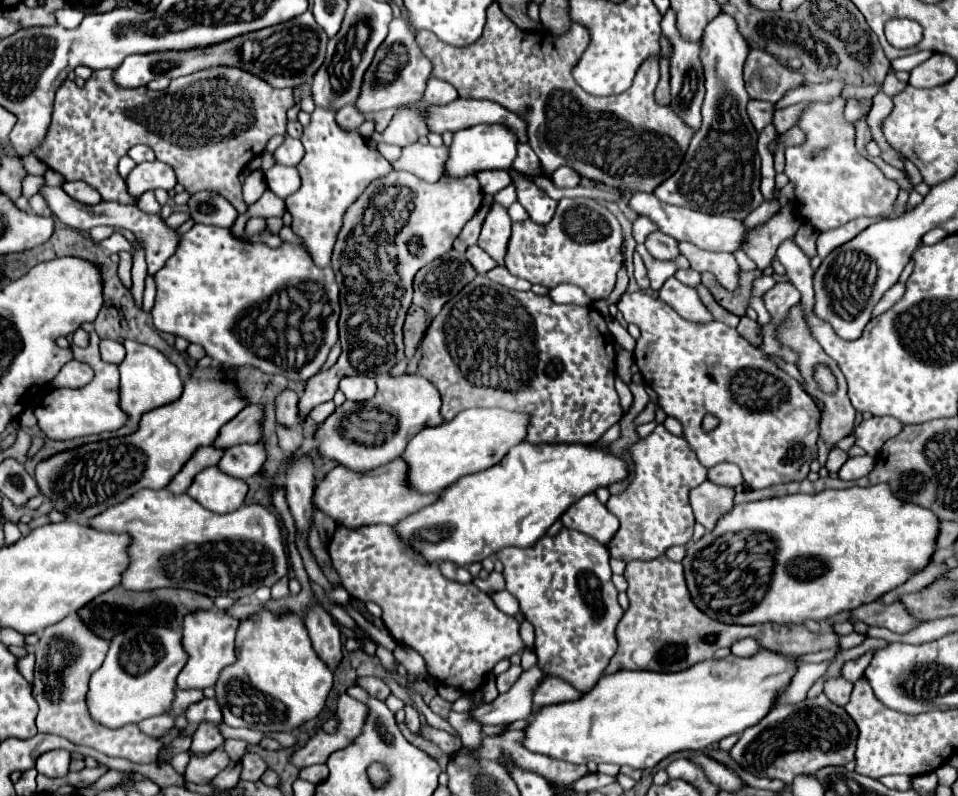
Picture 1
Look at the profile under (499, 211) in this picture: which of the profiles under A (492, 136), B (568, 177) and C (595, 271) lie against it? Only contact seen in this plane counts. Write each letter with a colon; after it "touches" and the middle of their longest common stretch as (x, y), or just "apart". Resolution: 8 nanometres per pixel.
A: apart
B: apart
C: touches (507, 243)

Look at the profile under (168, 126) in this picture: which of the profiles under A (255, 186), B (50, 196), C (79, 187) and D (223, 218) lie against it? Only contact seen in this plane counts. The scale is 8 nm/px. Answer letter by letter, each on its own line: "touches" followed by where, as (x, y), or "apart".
A: touches (242, 194)
B: touches (118, 202)
C: touches (88, 184)
D: touches (221, 195)

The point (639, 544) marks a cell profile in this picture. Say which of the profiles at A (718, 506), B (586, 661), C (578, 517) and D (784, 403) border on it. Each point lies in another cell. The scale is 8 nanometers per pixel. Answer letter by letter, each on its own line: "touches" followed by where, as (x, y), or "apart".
A: touches (688, 498)
B: touches (608, 551)
C: touches (617, 519)
D: touches (695, 453)

